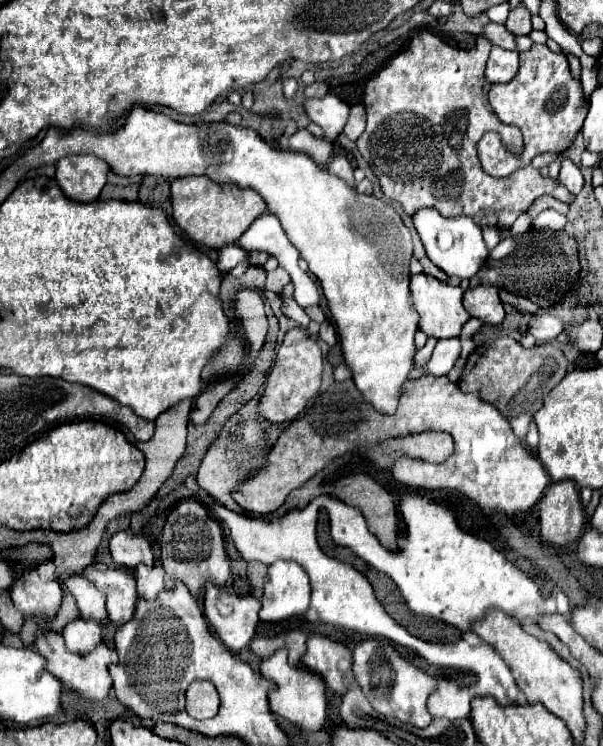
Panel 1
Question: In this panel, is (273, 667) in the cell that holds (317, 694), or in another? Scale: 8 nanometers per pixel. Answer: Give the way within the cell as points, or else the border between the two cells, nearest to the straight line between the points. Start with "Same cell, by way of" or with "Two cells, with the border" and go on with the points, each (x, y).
Same cell, by way of (313, 688), (286, 673)

